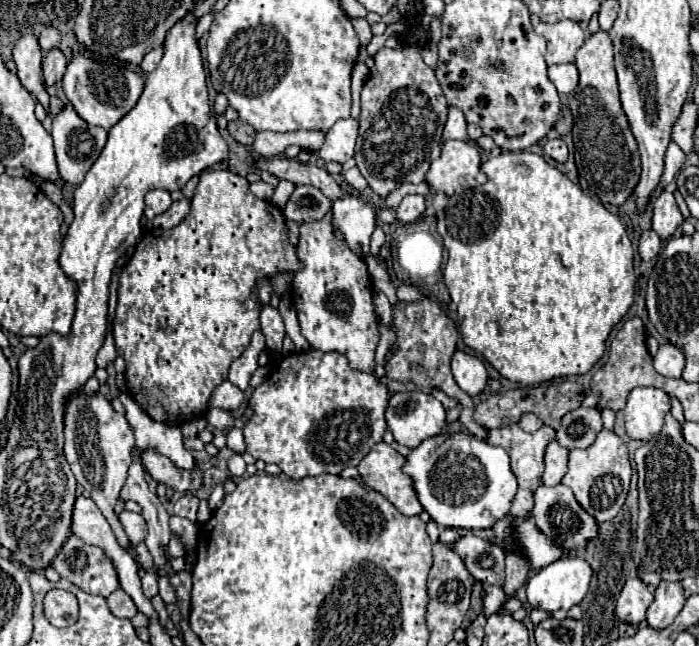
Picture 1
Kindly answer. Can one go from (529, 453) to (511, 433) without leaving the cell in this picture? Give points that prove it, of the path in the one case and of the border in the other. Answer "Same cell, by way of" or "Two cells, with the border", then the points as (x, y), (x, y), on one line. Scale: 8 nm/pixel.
Same cell, by way of (527, 437)

